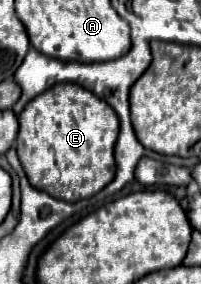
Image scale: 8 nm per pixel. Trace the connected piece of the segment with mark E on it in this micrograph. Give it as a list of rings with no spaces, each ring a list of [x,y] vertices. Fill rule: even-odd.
[[[75,83],[53,85],[43,91],[31,103],[25,105],[19,115],[19,133],[17,133],[17,155],[25,169],[27,179],[39,191],[49,193],[55,199],[63,201],[81,201],[99,193],[115,177],[115,157],[113,147],[119,133],[119,119],[107,101],[95,97],[91,91]]]

